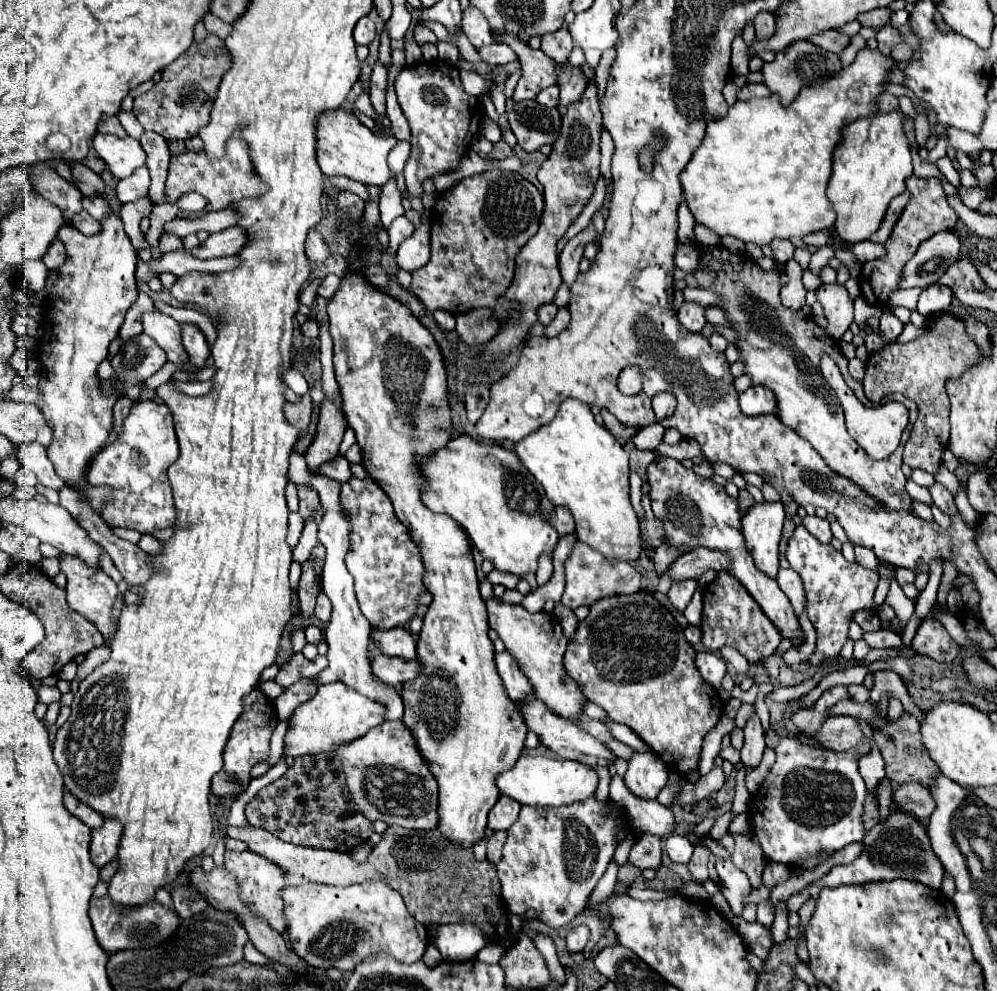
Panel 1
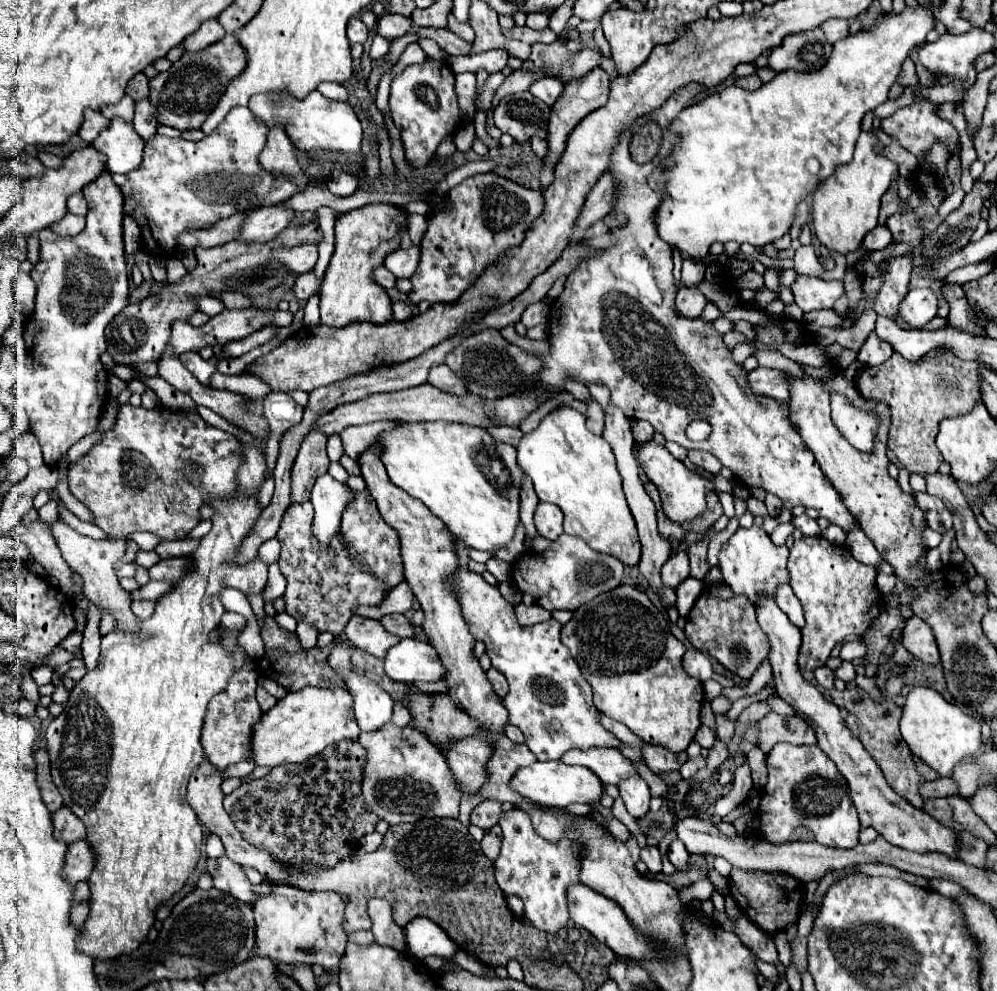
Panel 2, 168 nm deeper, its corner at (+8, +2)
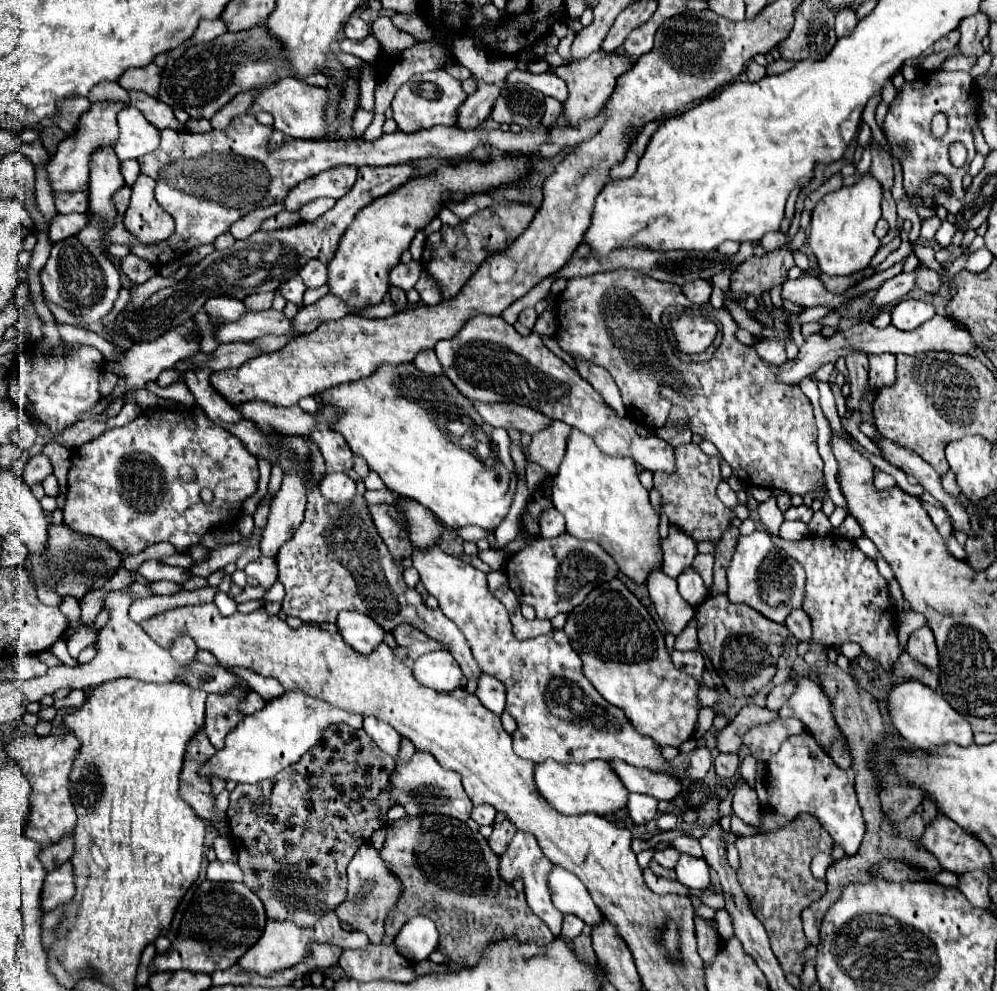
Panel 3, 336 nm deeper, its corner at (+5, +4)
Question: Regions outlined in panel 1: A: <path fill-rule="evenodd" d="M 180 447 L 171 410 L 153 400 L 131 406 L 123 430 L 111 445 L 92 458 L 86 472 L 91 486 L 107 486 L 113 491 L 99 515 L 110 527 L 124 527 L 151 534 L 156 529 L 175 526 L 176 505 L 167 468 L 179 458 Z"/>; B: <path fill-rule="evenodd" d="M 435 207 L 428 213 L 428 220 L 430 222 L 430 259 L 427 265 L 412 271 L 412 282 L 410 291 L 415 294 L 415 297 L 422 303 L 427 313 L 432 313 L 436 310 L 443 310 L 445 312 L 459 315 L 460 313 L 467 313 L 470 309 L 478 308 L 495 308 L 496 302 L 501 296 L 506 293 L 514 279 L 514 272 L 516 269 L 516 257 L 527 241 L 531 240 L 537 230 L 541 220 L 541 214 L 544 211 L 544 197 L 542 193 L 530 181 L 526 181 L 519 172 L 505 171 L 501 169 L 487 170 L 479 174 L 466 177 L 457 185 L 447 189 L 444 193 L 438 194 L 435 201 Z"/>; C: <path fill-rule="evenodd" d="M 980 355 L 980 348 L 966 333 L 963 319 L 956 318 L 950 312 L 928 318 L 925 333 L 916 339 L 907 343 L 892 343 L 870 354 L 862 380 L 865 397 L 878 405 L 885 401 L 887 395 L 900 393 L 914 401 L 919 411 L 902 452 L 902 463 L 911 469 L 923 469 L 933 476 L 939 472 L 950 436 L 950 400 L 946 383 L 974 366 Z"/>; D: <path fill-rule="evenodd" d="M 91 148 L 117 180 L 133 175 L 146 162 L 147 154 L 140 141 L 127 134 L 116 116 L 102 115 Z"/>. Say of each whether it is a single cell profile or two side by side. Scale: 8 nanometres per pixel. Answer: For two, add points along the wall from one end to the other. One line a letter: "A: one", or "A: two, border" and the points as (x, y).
A: one
B: one
C: one
D: two, border (96, 133), (111, 133), (120, 137), (127, 134)

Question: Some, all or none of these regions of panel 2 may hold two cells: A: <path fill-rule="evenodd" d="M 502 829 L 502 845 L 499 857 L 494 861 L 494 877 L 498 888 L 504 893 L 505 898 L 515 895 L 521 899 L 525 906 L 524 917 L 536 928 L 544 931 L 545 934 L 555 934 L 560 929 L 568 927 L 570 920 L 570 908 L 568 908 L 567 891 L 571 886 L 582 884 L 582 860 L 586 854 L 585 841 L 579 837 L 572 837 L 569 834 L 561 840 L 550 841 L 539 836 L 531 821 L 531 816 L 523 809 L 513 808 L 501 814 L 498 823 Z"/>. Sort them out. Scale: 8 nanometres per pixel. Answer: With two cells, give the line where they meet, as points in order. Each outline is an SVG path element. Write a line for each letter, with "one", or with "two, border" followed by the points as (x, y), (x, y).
A: one

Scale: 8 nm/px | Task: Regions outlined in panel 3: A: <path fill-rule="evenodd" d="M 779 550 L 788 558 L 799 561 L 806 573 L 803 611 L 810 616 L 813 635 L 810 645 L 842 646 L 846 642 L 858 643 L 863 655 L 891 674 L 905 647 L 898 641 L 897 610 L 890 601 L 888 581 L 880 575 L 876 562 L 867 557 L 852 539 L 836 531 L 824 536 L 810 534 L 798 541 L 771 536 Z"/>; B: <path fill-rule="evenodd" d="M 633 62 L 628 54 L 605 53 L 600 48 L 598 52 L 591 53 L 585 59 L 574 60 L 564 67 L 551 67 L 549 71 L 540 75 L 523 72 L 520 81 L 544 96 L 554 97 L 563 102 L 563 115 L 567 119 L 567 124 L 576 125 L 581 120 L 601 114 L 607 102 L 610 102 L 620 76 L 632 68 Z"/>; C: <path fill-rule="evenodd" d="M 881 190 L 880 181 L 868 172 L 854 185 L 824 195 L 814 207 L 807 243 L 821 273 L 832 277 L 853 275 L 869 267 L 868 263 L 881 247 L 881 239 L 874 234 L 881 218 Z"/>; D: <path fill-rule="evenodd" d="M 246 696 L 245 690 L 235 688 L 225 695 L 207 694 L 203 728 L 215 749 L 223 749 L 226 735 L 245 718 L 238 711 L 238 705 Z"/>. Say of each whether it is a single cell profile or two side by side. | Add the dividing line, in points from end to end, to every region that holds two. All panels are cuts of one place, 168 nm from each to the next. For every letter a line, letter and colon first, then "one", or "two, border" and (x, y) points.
A: one
B: two, border (549, 71), (554, 72), (566, 85), (568, 95), (562, 101)
C: one
D: one

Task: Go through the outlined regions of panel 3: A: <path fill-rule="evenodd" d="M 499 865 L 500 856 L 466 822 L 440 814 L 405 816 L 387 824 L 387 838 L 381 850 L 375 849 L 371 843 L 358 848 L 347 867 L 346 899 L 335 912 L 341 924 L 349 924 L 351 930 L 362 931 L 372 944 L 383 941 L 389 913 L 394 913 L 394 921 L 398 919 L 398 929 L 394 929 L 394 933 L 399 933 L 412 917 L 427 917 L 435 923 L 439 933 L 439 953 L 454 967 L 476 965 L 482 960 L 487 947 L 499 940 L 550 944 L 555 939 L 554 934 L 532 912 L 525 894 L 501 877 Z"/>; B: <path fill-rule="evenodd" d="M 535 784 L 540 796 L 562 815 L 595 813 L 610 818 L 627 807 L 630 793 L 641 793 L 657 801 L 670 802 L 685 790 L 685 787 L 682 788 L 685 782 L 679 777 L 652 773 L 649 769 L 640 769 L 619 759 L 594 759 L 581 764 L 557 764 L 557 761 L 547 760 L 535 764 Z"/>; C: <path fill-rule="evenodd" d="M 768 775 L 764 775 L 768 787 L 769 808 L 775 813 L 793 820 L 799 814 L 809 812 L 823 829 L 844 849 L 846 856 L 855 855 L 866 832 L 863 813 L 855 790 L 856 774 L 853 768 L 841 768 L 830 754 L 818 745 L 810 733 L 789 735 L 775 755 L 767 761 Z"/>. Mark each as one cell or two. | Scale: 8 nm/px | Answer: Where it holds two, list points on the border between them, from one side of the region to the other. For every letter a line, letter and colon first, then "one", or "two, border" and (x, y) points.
A: two, border (379, 850), (379, 855), (399, 878), (402, 886), (402, 892), (390, 912)
B: two, border (609, 760), (610, 766), (629, 793)
C: one

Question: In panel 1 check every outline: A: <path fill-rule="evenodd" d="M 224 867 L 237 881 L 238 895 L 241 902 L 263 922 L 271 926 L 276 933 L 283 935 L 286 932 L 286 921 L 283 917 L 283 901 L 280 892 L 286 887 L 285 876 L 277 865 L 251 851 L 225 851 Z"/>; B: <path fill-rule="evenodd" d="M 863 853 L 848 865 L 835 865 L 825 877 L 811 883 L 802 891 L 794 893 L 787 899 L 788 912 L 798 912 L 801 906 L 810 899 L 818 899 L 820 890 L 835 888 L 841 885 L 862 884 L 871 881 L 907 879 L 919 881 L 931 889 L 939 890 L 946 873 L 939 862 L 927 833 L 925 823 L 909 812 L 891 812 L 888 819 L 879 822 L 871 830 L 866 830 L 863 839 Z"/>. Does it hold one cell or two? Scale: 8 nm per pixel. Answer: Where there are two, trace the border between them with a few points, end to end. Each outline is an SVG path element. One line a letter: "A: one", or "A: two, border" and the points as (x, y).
A: one
B: one

